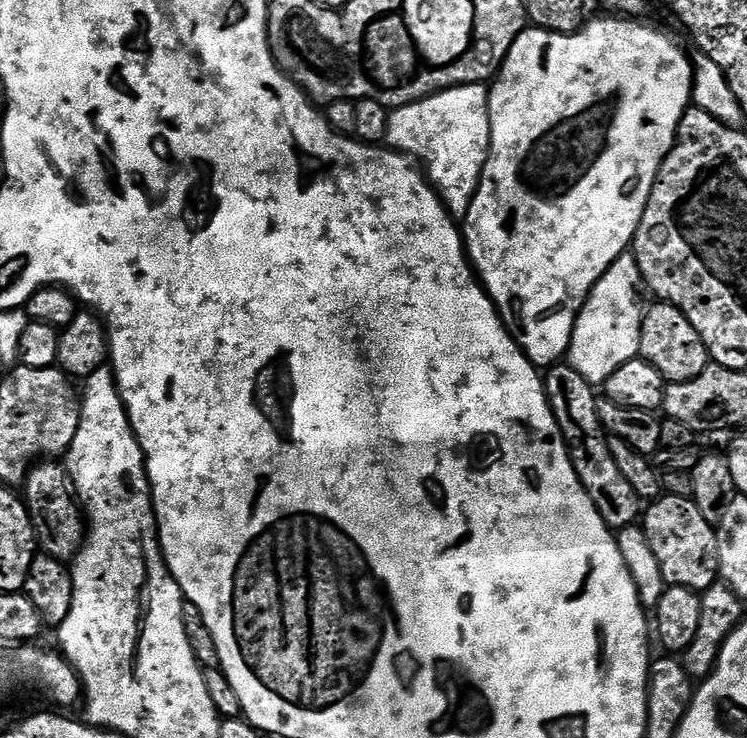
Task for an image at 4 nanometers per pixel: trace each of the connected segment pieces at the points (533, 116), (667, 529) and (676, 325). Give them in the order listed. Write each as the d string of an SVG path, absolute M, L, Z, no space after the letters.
M608 18L612 20L595 20L589 19L584 27L578 32L571 32L569 36L563 36L557 32L547 32L541 28L532 26L516 39L514 46L510 46L510 50L506 54L503 64L500 65L499 72L496 73L491 81L490 87L487 89L488 94L488 129L492 131L490 138L490 147L488 148L488 160L484 163L484 169L480 175L480 184L476 187L474 198L470 202L468 212L462 217L462 235L464 238L464 247L468 253L469 261L480 281L484 286L489 298L496 303L496 309L500 312L500 318L504 325L508 328L509 334L516 339L516 344L524 355L536 365L537 369L547 370L553 364L559 364L568 355L568 347L572 341L574 334L574 326L578 314L582 310L582 306L586 302L586 298L594 290L594 286L602 278L602 274L606 274L606 270L610 270L610 266L616 261L623 252L629 251L630 245L636 231L638 230L638 222L642 222L642 214L646 210L646 202L650 198L650 190L654 186L656 176L660 172L660 167L664 159L670 154L670 150L676 144L676 131L680 128L681 122L684 121L684 114L688 111L692 104L692 62L689 53L684 53L680 49L680 44L672 36L667 36L660 28L651 28L650 25L644 24L640 18Z
M663 495L651 501L642 516L642 527L650 542L650 550L658 557L665 585L673 588L689 588L703 593L711 584L717 583L720 574L718 558L718 538L713 524L702 518L691 496L678 498Z
M663 302L653 305L644 313L639 359L650 362L650 366L654 366L654 370L658 370L668 384L681 384L698 378L698 374L702 374L710 363L706 342L702 342L698 330L690 326L690 318L686 318L682 310Z

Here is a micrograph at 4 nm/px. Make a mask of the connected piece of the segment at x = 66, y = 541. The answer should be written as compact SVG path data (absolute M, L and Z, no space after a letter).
M60 462L37 463L22 485L22 499L28 505L28 513L36 531L36 542L43 555L65 562L75 561L84 546L86 513L76 494L74 482L68 476L67 467Z

